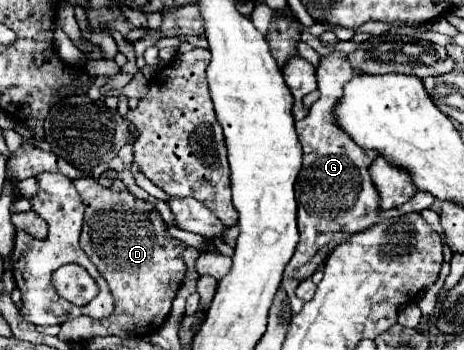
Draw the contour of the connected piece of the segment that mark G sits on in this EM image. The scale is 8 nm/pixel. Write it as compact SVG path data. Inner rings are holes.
M331 53L323 57L321 65L317 67L317 89L321 97L311 105L307 117L295 121L297 137L303 147L303 167L295 183L297 225L301 239L295 249L295 255L291 257L285 269L285 277L295 277L299 281L311 277L315 269L325 261L325 257L339 243L345 243L353 233L365 231L389 217L429 209L435 201L431 193L417 191L405 205L394 207L391 211L379 211L379 195L375 193L375 187L371 185L371 177L367 171L371 159L375 159L377 153L363 151L331 119L331 109L341 99L343 83L347 83L353 75L359 73L351 69L351 65L343 57L343 53Z

